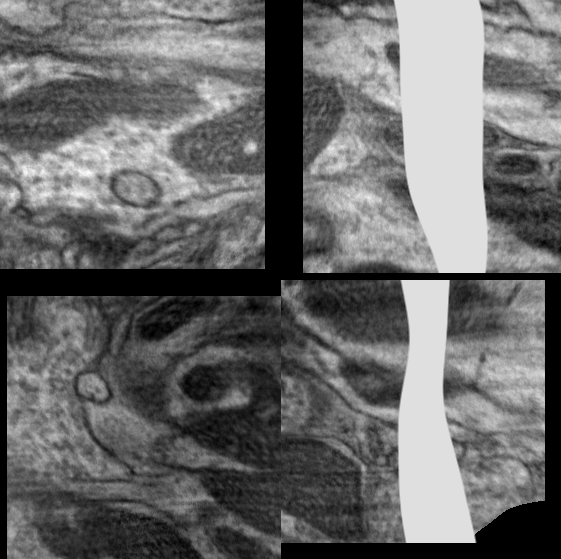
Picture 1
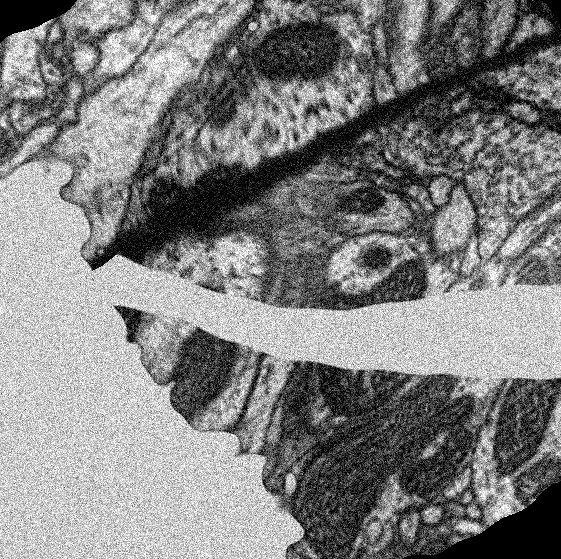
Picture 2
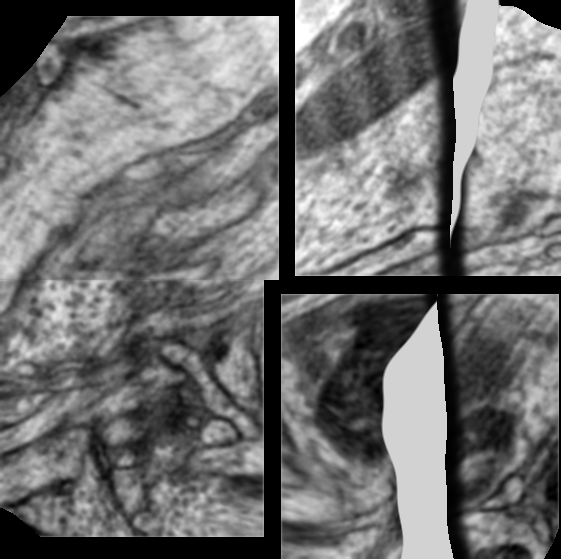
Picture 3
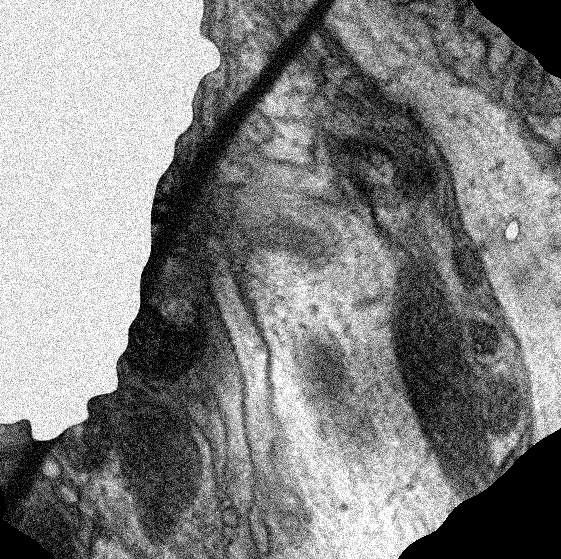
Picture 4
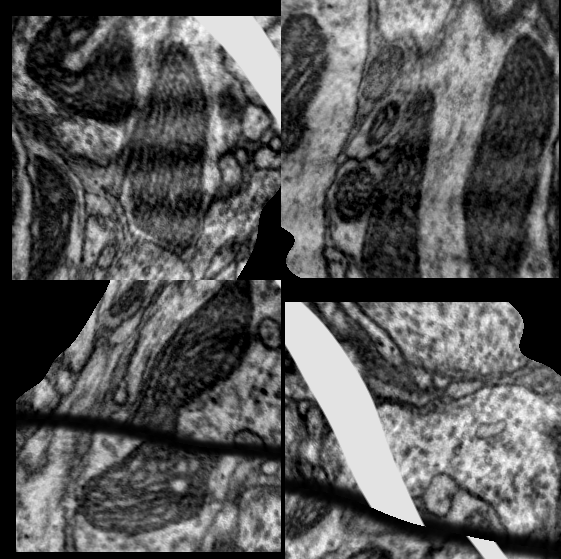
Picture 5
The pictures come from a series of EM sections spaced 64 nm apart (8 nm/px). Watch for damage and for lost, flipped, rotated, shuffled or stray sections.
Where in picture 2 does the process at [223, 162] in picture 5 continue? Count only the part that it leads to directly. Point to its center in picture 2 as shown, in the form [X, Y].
[408, 520]

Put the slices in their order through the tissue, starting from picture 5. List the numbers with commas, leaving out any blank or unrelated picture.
5, 1, 2, 4, 3

